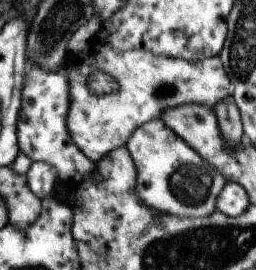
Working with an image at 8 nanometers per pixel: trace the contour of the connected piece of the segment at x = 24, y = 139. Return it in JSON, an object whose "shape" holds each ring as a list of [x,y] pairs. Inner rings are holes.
{"shape":[[[27,60],[20,96],[20,110],[16,122],[19,152],[26,154],[31,161],[40,161],[51,166],[56,171],[58,181],[63,181],[73,188],[79,187],[81,179],[94,172],[94,163],[74,146],[68,136],[68,81],[65,67],[58,68],[56,72],[46,72],[43,68],[38,68],[32,60]]]}

